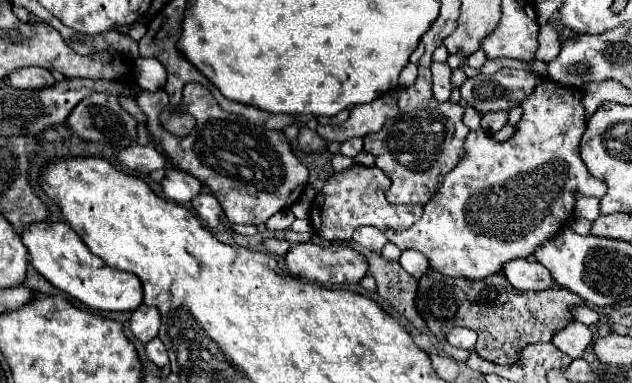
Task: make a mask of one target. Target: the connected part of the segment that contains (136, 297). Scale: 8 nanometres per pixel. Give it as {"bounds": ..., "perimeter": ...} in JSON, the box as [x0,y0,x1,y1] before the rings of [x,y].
{"bounds":[23,223,143,311],"perimeter":[[[33,223],[23,233],[23,243],[29,249],[31,265],[51,285],[79,299],[89,309],[97,311],[135,311],[143,303],[141,283],[133,273],[113,269],[105,261],[89,251],[81,237],[65,223]]]}

